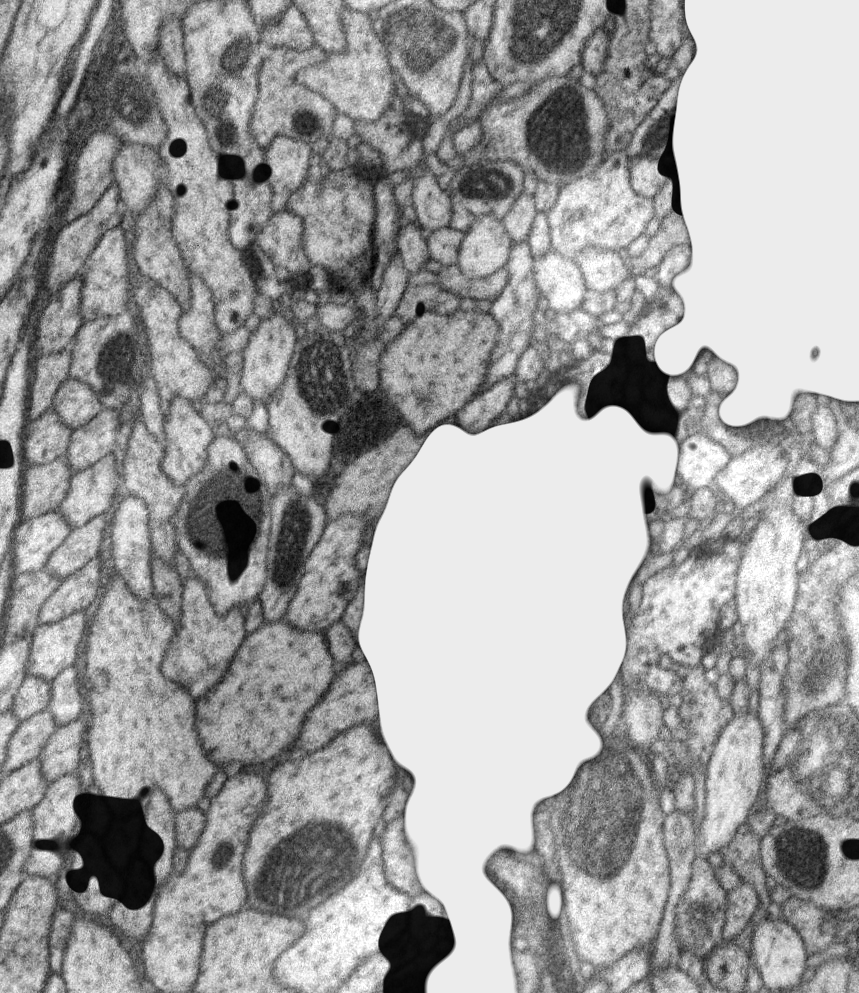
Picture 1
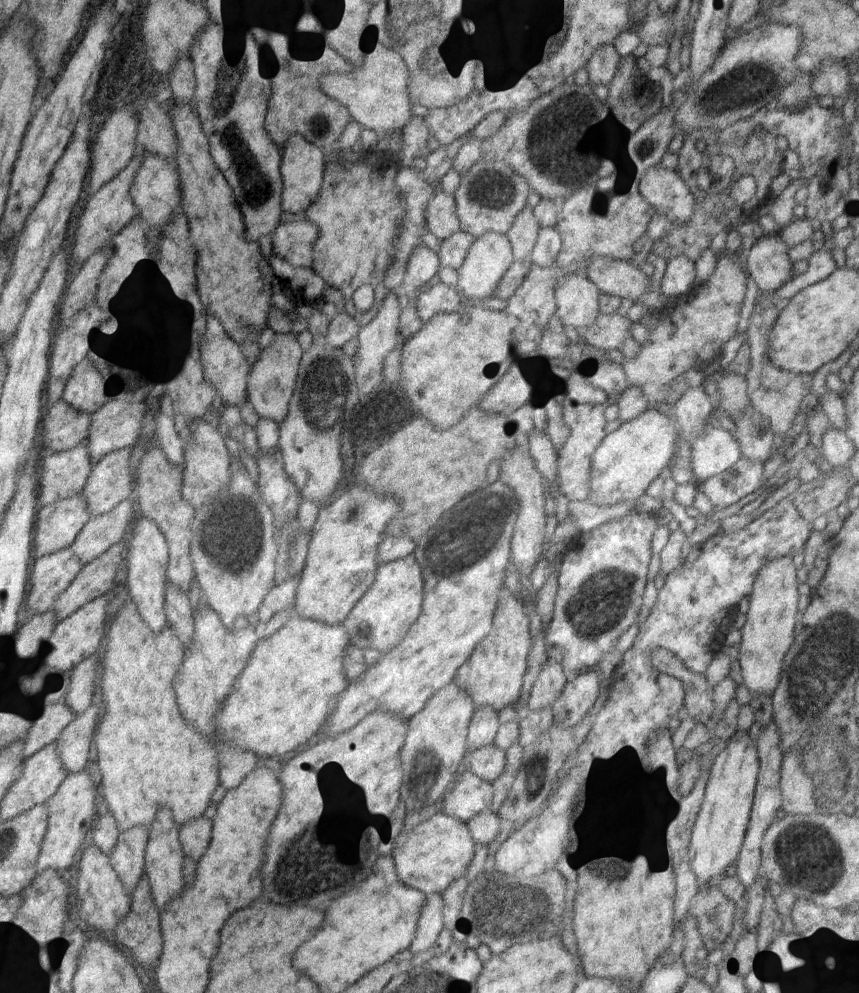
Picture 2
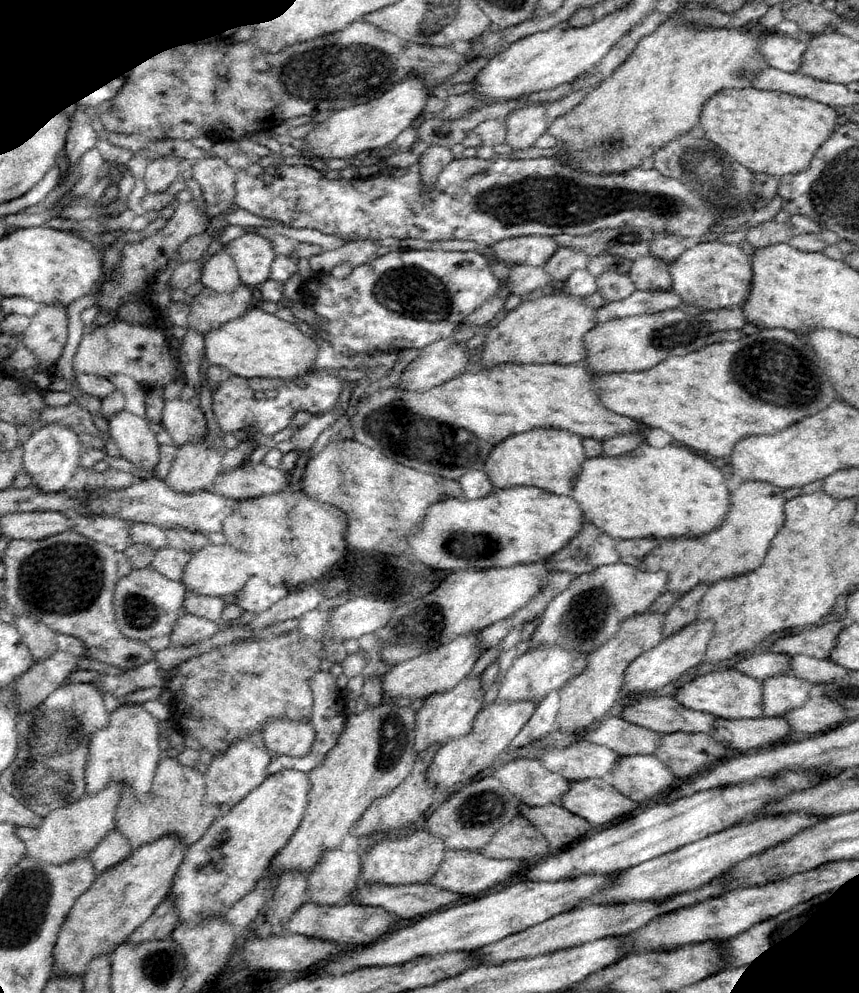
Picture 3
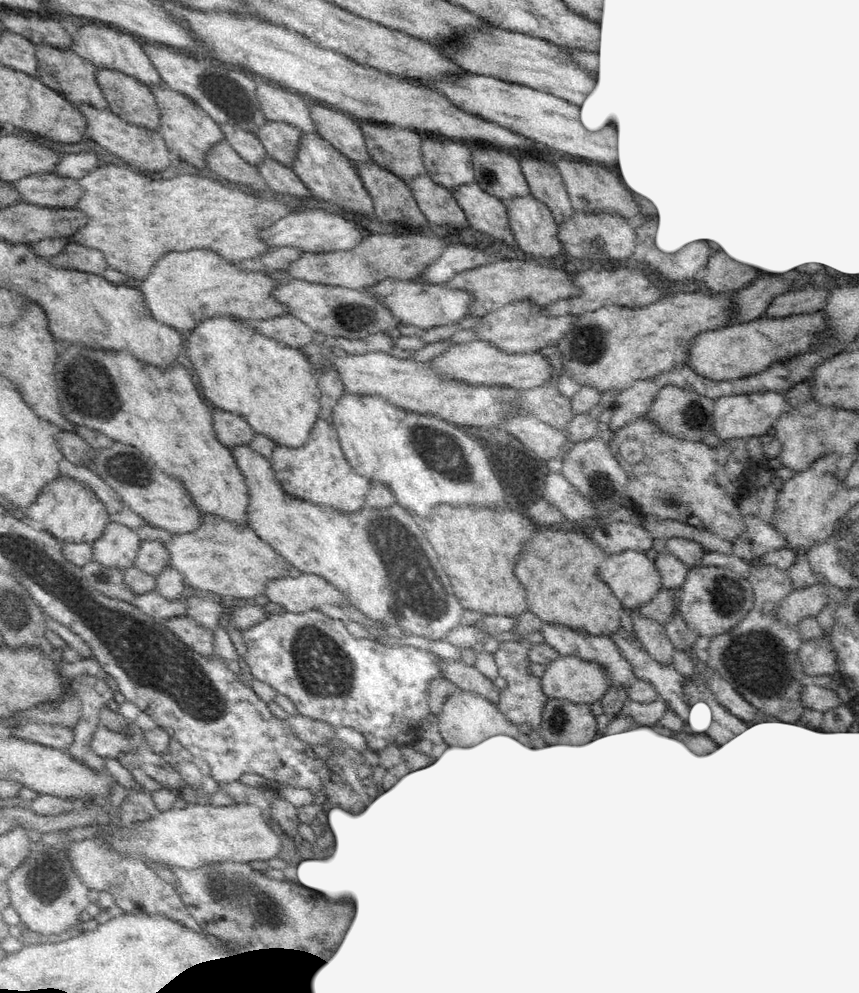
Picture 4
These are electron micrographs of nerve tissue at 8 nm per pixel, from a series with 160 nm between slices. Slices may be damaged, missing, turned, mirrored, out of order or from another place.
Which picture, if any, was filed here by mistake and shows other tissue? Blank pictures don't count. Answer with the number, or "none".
none

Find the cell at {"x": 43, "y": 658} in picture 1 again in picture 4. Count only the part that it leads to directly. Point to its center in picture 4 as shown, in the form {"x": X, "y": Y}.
{"x": 330, "y": 178}

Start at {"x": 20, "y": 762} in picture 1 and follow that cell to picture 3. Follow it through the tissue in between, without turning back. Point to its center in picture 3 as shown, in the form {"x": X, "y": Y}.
{"x": 814, "y": 670}

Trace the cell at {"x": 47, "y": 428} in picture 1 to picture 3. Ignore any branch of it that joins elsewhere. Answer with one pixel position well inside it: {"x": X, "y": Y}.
{"x": 562, "y": 829}

